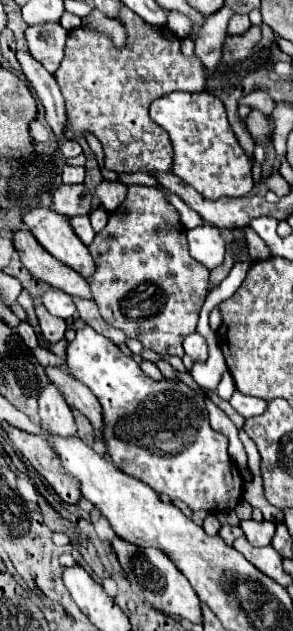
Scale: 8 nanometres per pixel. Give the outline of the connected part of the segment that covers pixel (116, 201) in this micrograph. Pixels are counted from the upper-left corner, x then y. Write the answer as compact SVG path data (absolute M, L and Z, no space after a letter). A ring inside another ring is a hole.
M102 181L96 189L94 189L94 195L98 197L100 205L106 209L106 211L114 211L126 197L126 185L116 181L116 183L110 183L110 181Z

